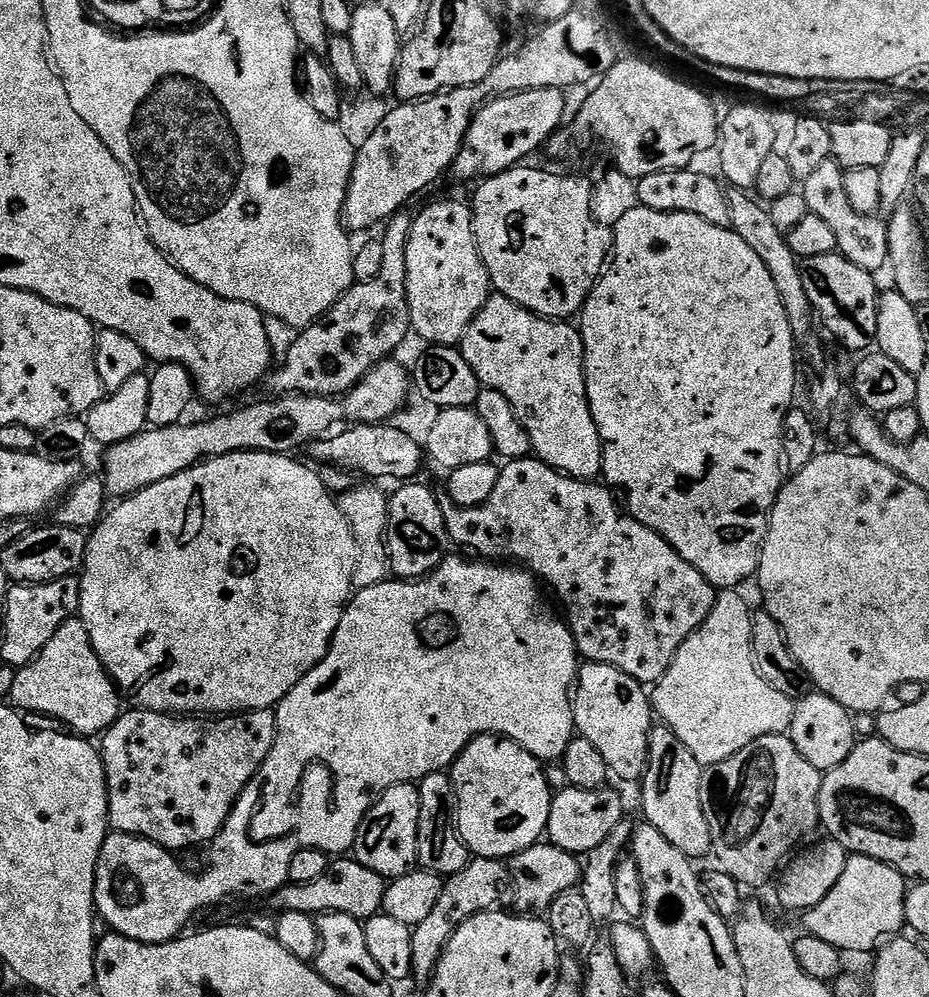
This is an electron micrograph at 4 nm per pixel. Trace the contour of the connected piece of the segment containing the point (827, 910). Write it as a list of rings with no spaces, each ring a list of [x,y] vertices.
[[[852,854],[846,870],[842,870],[842,878],[838,878],[838,886],[834,886],[818,906],[803,913],[802,920],[808,927],[805,928],[807,935],[830,942],[830,946],[839,948],[841,953],[871,953],[881,942],[895,937],[900,927],[905,927],[905,895],[906,877],[899,870],[869,856]]]

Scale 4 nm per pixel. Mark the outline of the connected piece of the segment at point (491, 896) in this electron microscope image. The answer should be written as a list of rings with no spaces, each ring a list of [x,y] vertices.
[[[472,858],[468,865],[458,874],[447,877],[442,886],[442,894],[438,894],[438,906],[430,910],[430,914],[422,923],[415,925],[412,930],[414,942],[413,973],[425,972],[431,974],[436,971],[436,964],[444,949],[444,943],[454,934],[454,930],[462,922],[466,922],[478,912],[490,912],[497,907],[496,904],[503,898],[504,892],[509,891],[510,877],[507,863],[503,860],[490,858]]]

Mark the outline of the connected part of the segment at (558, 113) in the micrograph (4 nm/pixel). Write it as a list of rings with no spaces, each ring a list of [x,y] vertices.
[[[539,88],[529,92],[512,92],[509,96],[493,96],[487,104],[483,104],[475,116],[473,116],[470,126],[466,130],[466,138],[460,146],[460,153],[456,155],[450,172],[460,180],[479,181],[481,178],[497,176],[499,172],[504,172],[507,168],[517,167],[527,158],[531,152],[536,152],[545,147],[553,136],[557,135],[560,123],[564,120],[564,96],[565,93],[558,88]]]

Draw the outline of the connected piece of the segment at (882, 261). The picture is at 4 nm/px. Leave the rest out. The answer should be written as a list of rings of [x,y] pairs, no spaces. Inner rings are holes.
[[[834,159],[822,162],[822,166],[818,166],[818,170],[810,174],[810,178],[802,181],[806,206],[811,215],[822,218],[822,222],[827,222],[830,230],[834,230],[834,242],[839,255],[845,256],[850,262],[854,262],[854,266],[862,270],[880,274],[883,268],[885,271],[889,267],[890,242],[887,223],[879,215],[863,216],[858,214],[858,210],[849,206],[844,173],[845,169],[841,168]]]

